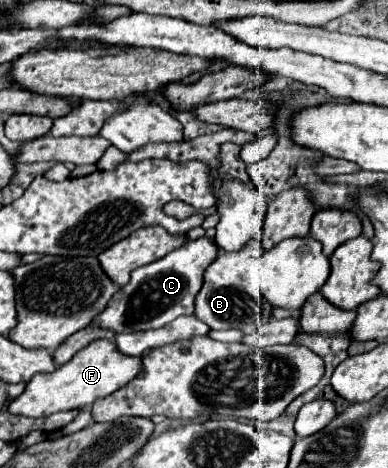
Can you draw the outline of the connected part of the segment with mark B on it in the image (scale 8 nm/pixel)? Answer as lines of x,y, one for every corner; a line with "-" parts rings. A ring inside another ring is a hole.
251,239
251,243
237,253
219,253
219,257
207,267
203,289
199,291
195,301
197,319
207,323
211,329
239,329
245,335
253,333
259,325
267,323
271,319
273,307
269,307
269,303
265,303
263,297
249,295
245,285
247,281
243,279
249,261
259,259
261,255
263,255
263,247
255,239

